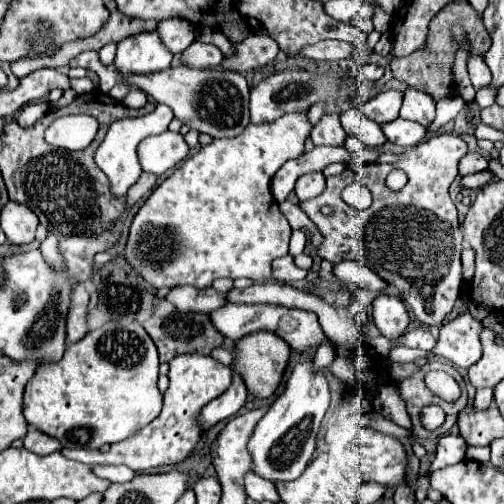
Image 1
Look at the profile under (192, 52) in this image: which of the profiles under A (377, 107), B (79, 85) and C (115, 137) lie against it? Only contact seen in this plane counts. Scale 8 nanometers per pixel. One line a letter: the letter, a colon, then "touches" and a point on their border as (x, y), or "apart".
A: apart
B: apart
C: apart

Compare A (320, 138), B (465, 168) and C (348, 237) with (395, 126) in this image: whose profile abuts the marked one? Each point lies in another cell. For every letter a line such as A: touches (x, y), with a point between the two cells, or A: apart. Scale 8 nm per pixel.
A: apart
B: apart
C: touches (416, 144)

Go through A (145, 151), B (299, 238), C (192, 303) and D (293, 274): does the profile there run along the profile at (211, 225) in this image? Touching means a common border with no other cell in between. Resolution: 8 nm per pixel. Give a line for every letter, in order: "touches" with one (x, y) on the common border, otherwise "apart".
A: touches (182, 160)
B: touches (289, 241)
C: touches (193, 286)
D: touches (273, 261)

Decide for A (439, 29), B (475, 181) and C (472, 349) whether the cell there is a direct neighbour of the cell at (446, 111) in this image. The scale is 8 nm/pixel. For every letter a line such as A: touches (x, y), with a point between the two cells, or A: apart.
A: touches (443, 97)
B: apart
C: apart

